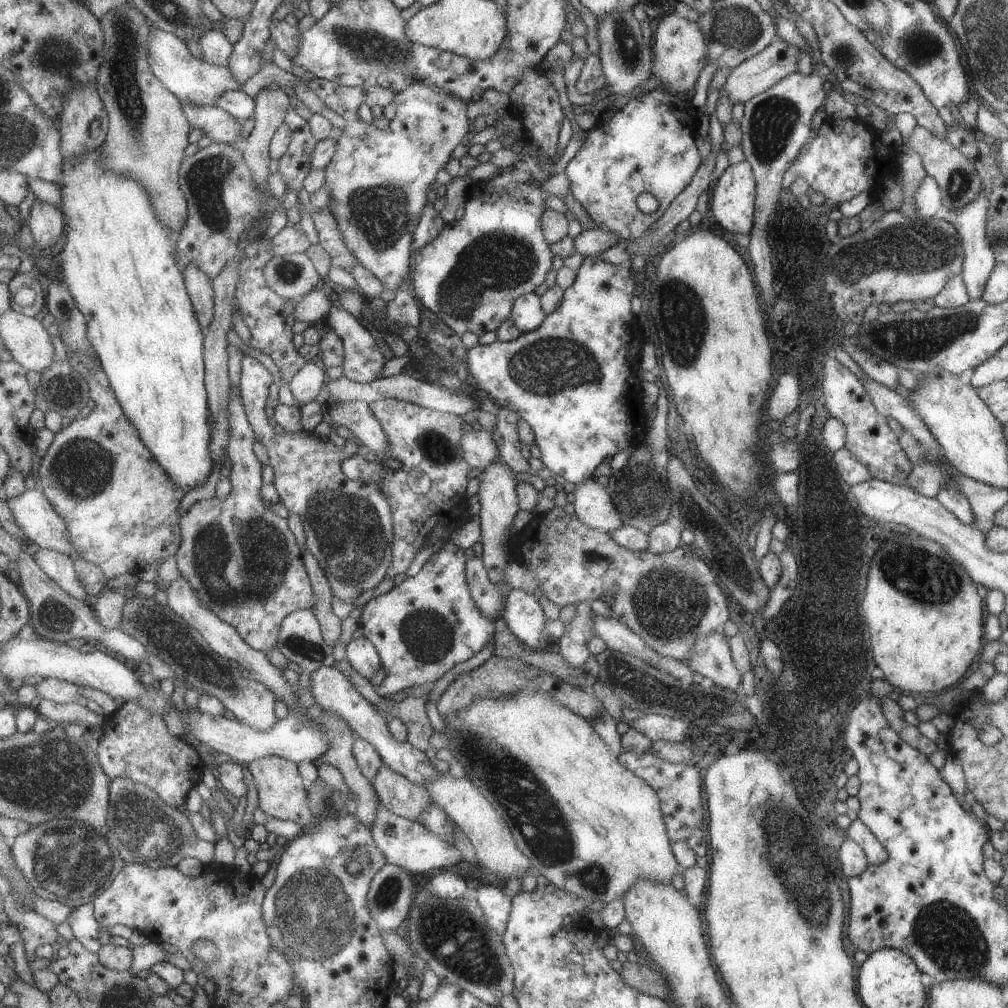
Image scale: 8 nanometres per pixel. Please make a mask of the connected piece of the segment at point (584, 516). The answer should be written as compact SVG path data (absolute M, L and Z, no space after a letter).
M587 479L583 484L568 488L575 496L575 514L587 528L610 534L611 531L623 526L622 516L619 516L611 497L593 479Z

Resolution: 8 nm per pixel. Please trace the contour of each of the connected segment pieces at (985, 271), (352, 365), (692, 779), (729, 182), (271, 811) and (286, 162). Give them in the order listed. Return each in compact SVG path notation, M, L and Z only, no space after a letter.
M982 190L977 195L975 200L972 200L967 206L956 208L955 211L943 211L938 215L939 218L945 219L950 222L955 230L958 232L961 239L962 249L964 252L964 259L962 262L962 281L964 282L966 293L968 294L969 301L982 298L985 283L987 282L991 269L996 265L993 251L986 241L985 232L985 213L987 210L987 199L985 198Z
M336 300L333 301L332 309L328 314L328 322L331 328L335 329L335 332L343 339L346 348L346 357L342 367L346 376L358 383L370 383L381 378L379 374L385 368L387 359L381 354L381 350L379 350L373 334L353 314L349 314L347 310L339 306Z
M632 751L620 752L618 760L623 766L635 773L641 780L646 781L657 795L667 838L671 843L686 841L699 828L703 820L703 806L701 806L701 778L700 767L692 762L672 763L659 758L653 751L642 753Z
M743 159L738 163L727 165L727 168L719 175L712 192L709 194L709 206L713 218L732 234L749 234L753 224L755 181L750 164Z
M269 755L250 762L247 768L253 774L255 786L259 794L259 808L263 809L270 817L298 822L307 830L314 830L317 816L315 816L310 807L308 784L301 776L299 766L297 766L295 761L282 756Z
M292 106L285 117L285 123L293 129L293 140L287 154L279 160L279 171L288 188L301 192L303 182L313 168L314 152L320 141L313 134L310 122Z

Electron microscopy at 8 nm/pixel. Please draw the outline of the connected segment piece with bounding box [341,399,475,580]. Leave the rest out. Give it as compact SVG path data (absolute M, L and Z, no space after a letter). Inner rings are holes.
M397 399L373 401L370 407L376 418L382 422L386 435L389 437L390 445L386 448L386 451L379 454L366 449L355 451L349 458L343 459L341 470L344 470L352 481L376 484L391 505L394 518L394 539L392 542L394 559L387 571L386 578L393 580L395 576L405 574L411 568L417 554L427 546L429 536L431 536L431 532L435 530L437 524L454 532L472 519L472 516L468 514L469 498L465 494L467 494L470 476L475 469L464 455L462 438L466 435L466 432L463 430L465 422L461 415L444 413L437 409L422 407L415 403ZM389 458L400 461L402 467L397 470L388 468L385 465L385 460L389 460Z

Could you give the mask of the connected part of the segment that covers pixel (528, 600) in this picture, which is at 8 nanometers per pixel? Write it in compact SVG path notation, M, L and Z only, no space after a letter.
M513 589L506 598L504 618L512 631L531 650L541 651L554 640L548 628L547 614L539 598L525 589Z

